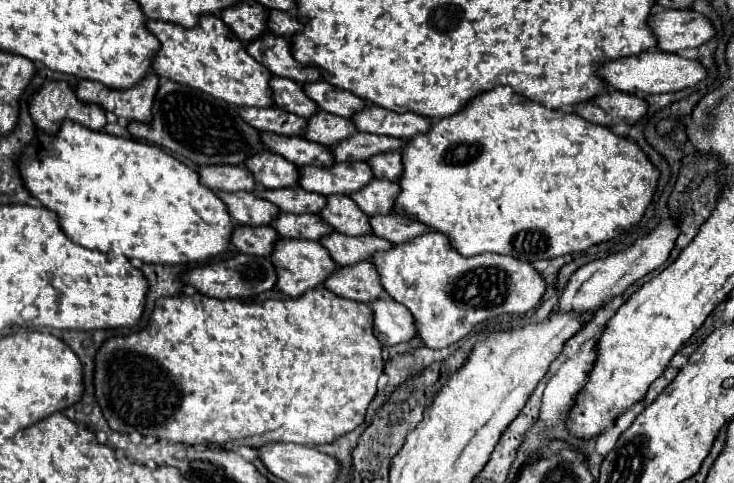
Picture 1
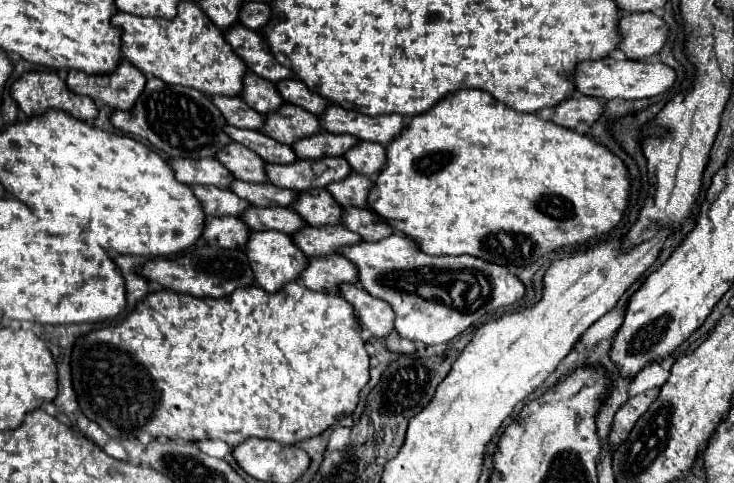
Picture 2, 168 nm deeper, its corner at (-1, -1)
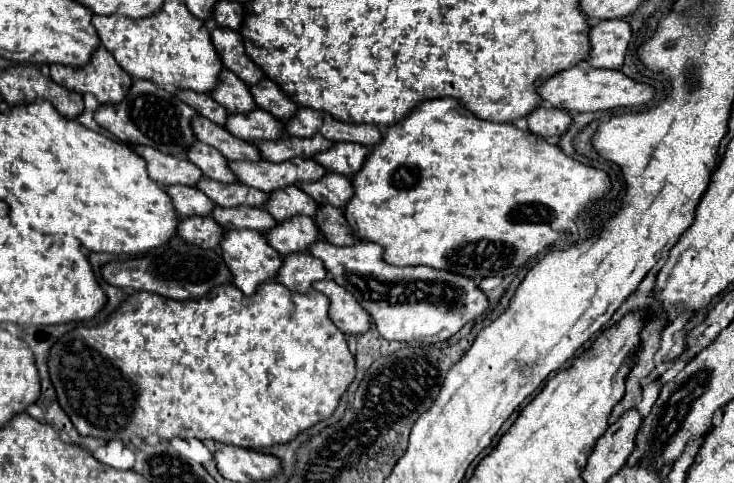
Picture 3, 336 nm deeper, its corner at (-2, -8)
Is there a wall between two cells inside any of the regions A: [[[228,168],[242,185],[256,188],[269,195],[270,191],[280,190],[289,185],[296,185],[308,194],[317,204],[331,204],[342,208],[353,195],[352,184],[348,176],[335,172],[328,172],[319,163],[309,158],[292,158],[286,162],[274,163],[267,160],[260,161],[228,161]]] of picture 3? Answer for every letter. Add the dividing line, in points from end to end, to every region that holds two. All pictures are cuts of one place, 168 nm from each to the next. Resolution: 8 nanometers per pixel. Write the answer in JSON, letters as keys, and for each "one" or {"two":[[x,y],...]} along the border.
{"A":{"two":[[328,172],[315,181],[298,181],[296,184]]}}

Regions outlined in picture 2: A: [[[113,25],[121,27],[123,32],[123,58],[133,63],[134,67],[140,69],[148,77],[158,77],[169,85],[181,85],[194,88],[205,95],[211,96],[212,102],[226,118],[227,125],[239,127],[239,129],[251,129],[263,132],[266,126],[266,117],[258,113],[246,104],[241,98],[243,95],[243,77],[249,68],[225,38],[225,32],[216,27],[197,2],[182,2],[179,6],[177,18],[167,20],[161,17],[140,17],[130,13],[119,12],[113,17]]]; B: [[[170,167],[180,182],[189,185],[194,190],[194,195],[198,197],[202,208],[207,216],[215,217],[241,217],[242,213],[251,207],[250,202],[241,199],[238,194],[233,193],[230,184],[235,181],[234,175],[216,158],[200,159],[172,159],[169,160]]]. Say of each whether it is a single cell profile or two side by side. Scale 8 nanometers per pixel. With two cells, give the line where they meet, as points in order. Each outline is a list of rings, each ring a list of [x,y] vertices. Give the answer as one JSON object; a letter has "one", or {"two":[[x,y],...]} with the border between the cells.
{"A":{"two":[[211,96],[226,96],[240,97]]},"B":{"two":[[191,187],[193,185],[211,184],[221,188],[229,188]]}}

